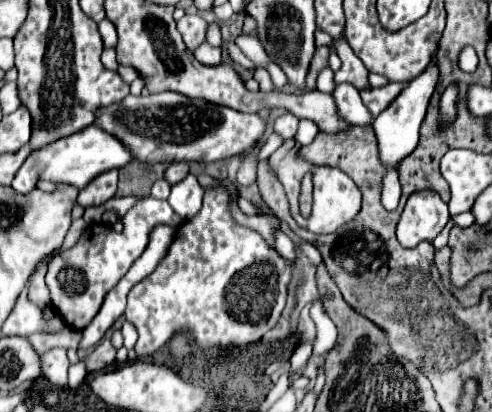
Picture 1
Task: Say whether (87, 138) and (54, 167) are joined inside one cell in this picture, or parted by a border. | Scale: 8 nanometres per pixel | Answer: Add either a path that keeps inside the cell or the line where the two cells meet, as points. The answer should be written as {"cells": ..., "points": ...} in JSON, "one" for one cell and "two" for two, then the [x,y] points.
{"cells":"one","points":[[72,152]]}

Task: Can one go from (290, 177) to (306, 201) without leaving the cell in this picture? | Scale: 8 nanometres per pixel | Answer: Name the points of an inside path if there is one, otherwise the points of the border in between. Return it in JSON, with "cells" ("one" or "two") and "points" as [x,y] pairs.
{"cells":"two","points":[[306,218],[302,216],[300,212],[299,196],[301,193],[301,180],[304,178],[305,175],[308,174]]}

